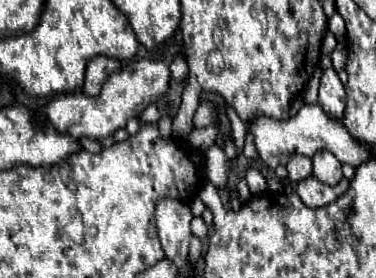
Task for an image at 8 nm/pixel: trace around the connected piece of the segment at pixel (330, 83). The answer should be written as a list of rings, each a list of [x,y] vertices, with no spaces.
[[[333,68],[323,70],[321,74],[321,84],[319,84],[319,104],[329,112],[331,116],[337,116],[339,120],[343,118],[345,110],[345,88]]]

